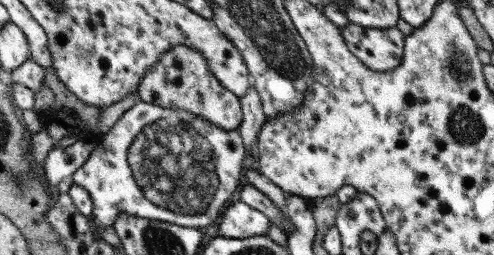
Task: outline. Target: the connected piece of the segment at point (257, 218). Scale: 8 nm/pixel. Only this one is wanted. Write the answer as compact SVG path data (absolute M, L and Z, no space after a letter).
M236 200L221 216L218 232L222 237L237 239L267 236L266 232L272 223L271 218L265 212Z

